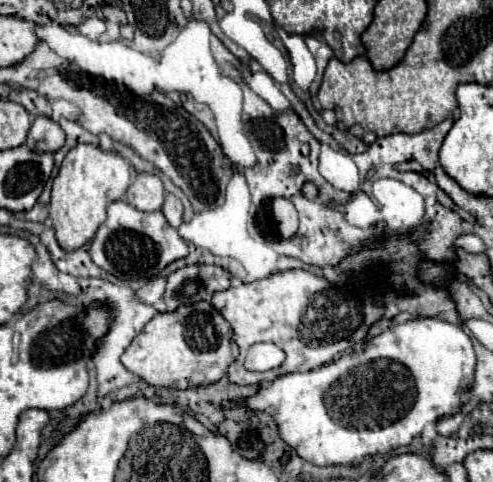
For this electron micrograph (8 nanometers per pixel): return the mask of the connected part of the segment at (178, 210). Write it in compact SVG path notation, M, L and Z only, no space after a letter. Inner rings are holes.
M168 194L164 200L164 206L162 206L162 212L164 212L164 216L172 228L178 228L182 224L182 210L184 210L182 202L176 196Z

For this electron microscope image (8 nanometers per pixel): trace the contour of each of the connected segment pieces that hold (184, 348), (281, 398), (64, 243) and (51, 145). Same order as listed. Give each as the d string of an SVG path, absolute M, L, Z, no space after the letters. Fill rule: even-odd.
M198 302L198 304L188 304L180 306L176 312L164 312L156 314L146 328L132 340L132 344L126 348L122 354L122 364L142 380L146 380L152 386L170 386L178 390L194 388L200 384L214 384L218 382L226 372L228 366L238 358L238 346L234 342L234 332L230 324L222 318L218 310L212 308L208 302Z
M416 318L416 320L404 322L404 324L390 326L386 332L366 340L352 354L344 354L342 358L338 358L338 360L334 360L334 362L330 362L326 366L320 366L318 370L310 370L310 372L304 372L304 374L282 374L282 376L276 376L272 382L260 386L260 390L256 394L248 396L244 400L244 404L246 404L248 410L262 410L262 412L270 414L274 418L274 422L278 424L282 440L286 444L290 444L298 452L298 456L302 456L304 460L308 460L312 464L360 464L362 458L368 456L368 454L370 456L374 456L374 454L388 454L396 446L408 446L412 442L412 438L418 436L428 422L436 422L436 420L440 420L446 414L458 412L462 408L462 404L466 402L466 396L470 392L470 388L466 388L466 384L472 380L474 370L476 370L474 346L472 346L468 334L462 328L456 328L450 322L442 322L440 318ZM404 372L410 374L412 382L402 382L404 380Z
M78 144L72 148L52 186L50 216L56 230L56 240L62 250L72 252L88 244L98 226L106 220L106 206L110 202L122 200L130 186L130 164L116 152L104 152L94 144Z
M38 116L31 125L28 132L28 140L26 140L26 148L34 150L34 152L50 152L54 154L56 150L60 150L64 144L64 132L62 128L46 116Z

